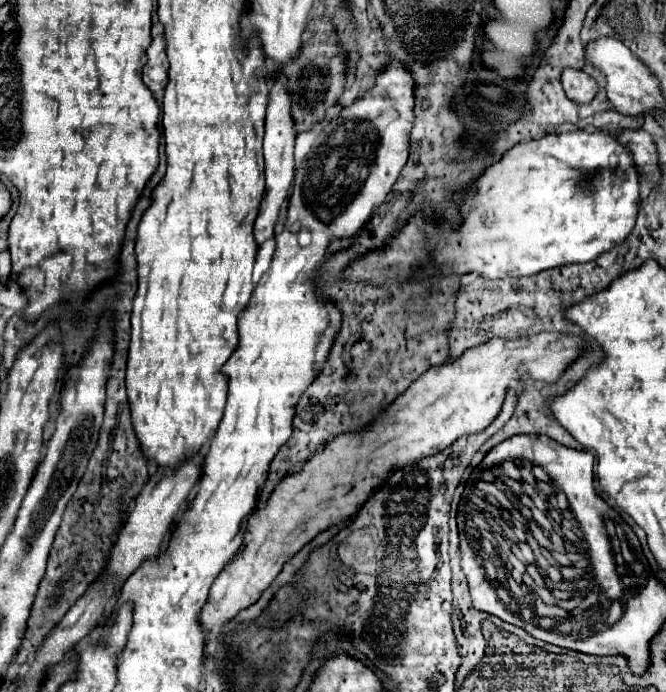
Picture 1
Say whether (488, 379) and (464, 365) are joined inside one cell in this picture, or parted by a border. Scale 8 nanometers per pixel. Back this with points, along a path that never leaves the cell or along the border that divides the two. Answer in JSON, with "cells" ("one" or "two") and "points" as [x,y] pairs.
{"cells":"one","points":[[472,362]]}

